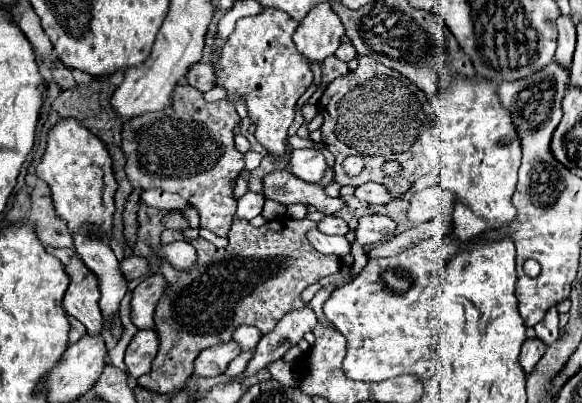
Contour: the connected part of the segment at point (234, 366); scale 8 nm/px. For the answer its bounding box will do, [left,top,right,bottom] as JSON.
[225,349,254,377]

